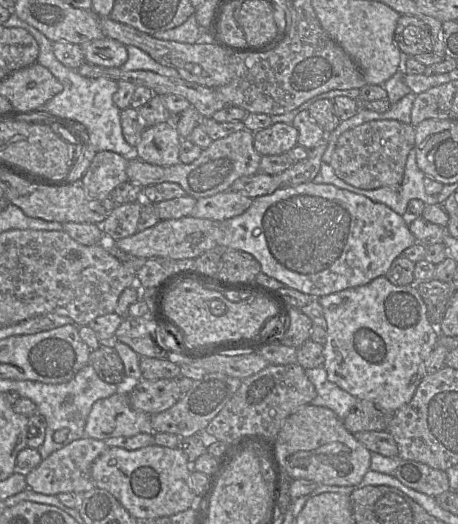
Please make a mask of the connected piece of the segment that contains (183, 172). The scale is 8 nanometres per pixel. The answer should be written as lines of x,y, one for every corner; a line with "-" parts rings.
247,128
233,132
224,138
213,140
190,164
179,162
171,166
159,166
142,161
138,157
128,158
128,180
142,187
162,182
174,182
196,199
209,197
229,190
238,178
259,172
261,155
255,150
253,140
254,132

